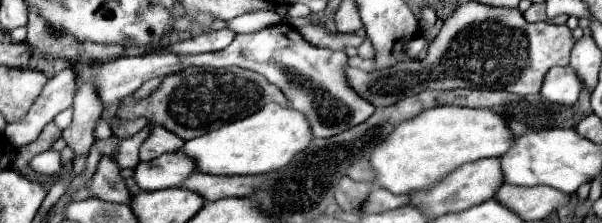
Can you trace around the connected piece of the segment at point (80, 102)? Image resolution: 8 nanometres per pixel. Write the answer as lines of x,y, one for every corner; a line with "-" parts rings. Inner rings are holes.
82,87
82,91
74,97
74,121
70,127
62,131
62,139
74,151
74,159
86,157
94,143
94,125
102,115
102,103
94,99
94,91
90,87

